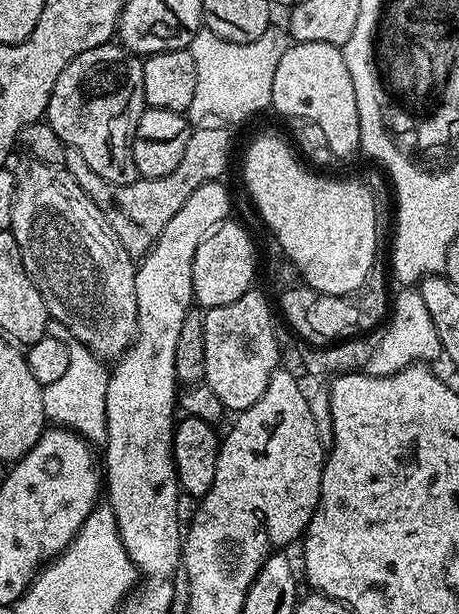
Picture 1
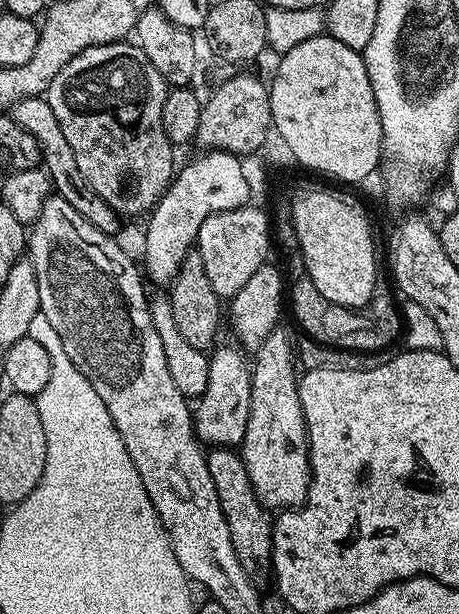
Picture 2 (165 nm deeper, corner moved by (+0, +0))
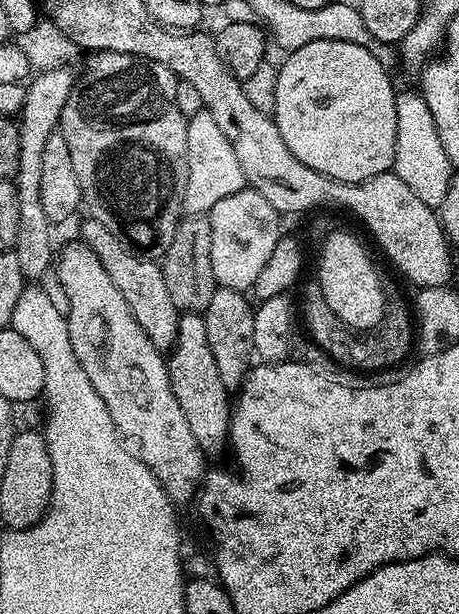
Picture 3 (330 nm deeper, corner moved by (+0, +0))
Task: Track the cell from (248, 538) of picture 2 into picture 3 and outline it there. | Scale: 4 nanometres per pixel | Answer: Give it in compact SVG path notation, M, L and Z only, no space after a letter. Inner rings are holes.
M185 312L178 322L178 338L171 352L167 353L168 377L174 390L174 398L178 398L178 406L182 406L182 414L186 414L186 423L194 434L194 442L209 457L216 456L229 447L228 427L232 424L230 389L222 382L222 374L218 374L218 362L214 362L214 350L210 350L210 338L206 338L206 322L198 312Z

